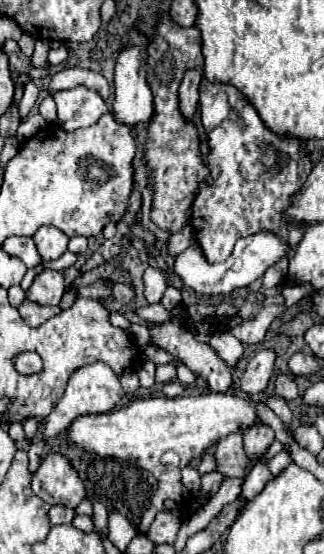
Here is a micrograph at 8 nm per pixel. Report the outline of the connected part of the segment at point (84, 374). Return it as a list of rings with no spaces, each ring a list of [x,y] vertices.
[[[91,363],[91,365],[85,365],[85,367],[77,369],[77,371],[71,375],[69,383],[67,383],[67,389],[65,389],[63,399],[57,403],[57,407],[55,407],[45,419],[41,419],[41,421],[45,423],[45,425],[43,425],[43,439],[45,439],[45,441],[41,439],[39,443],[31,443],[31,449],[29,449],[29,469],[31,469],[31,473],[37,471],[37,467],[39,467],[39,463],[41,463],[43,447],[45,447],[45,443],[47,443],[51,437],[55,437],[55,435],[59,435],[61,431],[65,431],[67,425],[69,425],[75,417],[79,417],[79,415],[85,415],[85,413],[107,413],[107,411],[111,411],[121,397],[123,397],[123,391],[121,391],[119,377],[111,371],[109,365]]]

